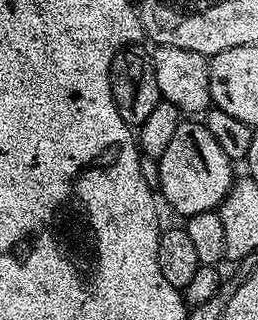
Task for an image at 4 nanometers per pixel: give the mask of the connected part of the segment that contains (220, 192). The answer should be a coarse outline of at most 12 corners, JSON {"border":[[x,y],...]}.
{"border":[[195,119],[158,159],[158,192],[183,219],[218,210],[233,163]]}

